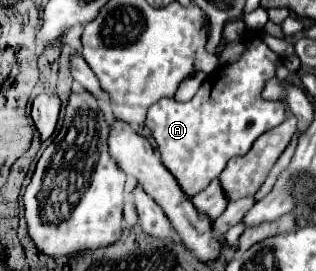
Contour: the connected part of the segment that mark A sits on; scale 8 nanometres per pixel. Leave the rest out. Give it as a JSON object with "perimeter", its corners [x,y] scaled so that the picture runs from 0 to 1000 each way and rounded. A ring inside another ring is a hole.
{"perimeter":[[[785,129],[772,159],[778,181],[759,218],[671,262],[601,373],[570,380],[557,365],[506,365],[468,402],[462,461],[500,528],[506,579],[595,727],[633,712],[677,653],[690,653],[722,587],[778,572],[829,491],[905,439],[899,373],[842,373],[823,358],[835,306],[873,284],[892,210],[804,129]]]}

